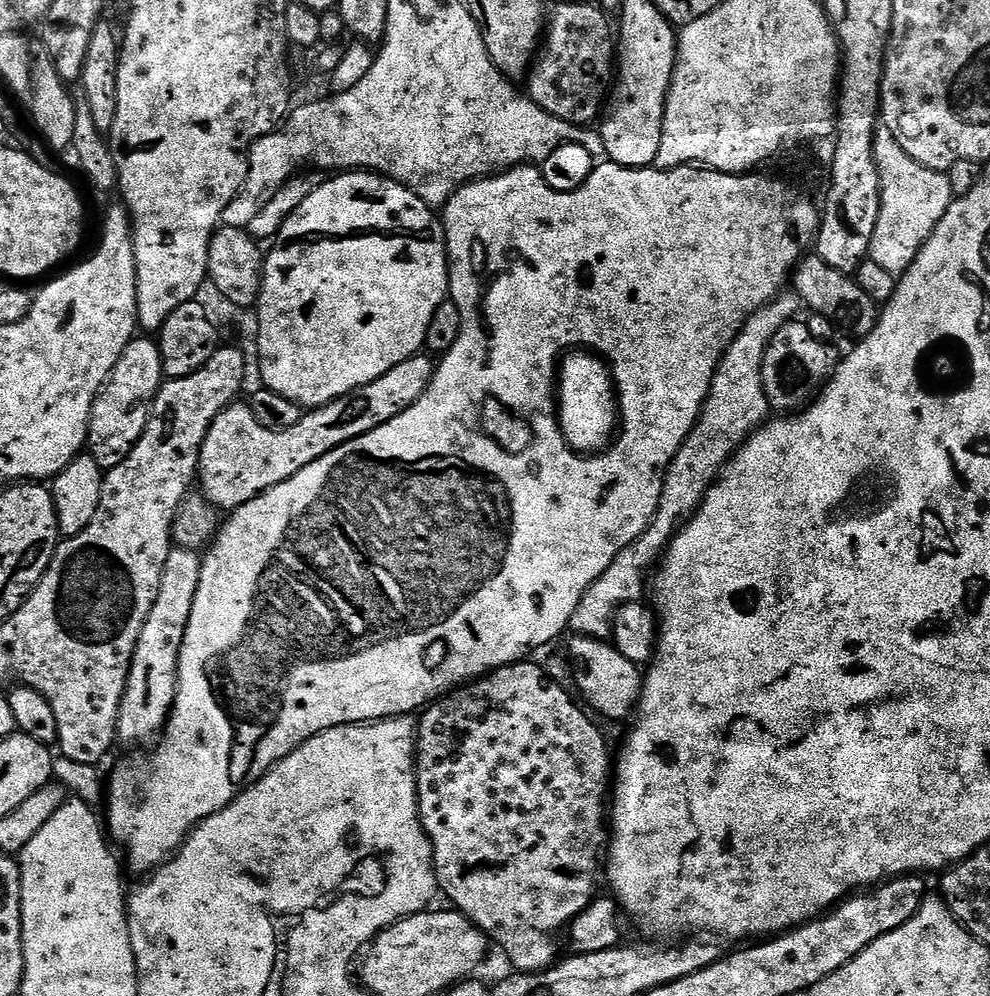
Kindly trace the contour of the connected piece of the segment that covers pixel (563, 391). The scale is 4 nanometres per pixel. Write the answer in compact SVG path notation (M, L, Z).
M567 353L557 373L557 407L560 429L573 452L593 455L603 451L613 439L619 421L619 403L607 363L593 353Z

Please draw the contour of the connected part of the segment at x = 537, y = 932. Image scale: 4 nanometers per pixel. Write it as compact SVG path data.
M521 662L498 668L486 676L453 688L419 713L416 729L416 797L424 833L432 843L432 864L436 867L439 891L443 895L445 892L452 903L449 905L468 917L468 921L475 924L493 945L504 947L509 962L518 971L540 974L558 960L556 940L552 935L563 928L565 931L576 917L587 910L597 895L596 871L599 868L601 871L602 849L606 844L606 801L610 796L610 773L614 760L611 755L608 757L608 744L595 724L597 721L577 703L571 691L568 693L558 681L551 680L538 665L532 663Z

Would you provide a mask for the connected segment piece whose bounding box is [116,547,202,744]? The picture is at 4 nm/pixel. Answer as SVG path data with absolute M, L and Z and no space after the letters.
M173 547L172 553L166 558L158 586L158 598L142 626L142 634L138 634L138 646L132 655L130 674L116 719L119 739L128 744L144 744L152 739L155 741L168 723L178 686L180 647L190 622L194 594L198 594L201 563L201 557L191 548Z

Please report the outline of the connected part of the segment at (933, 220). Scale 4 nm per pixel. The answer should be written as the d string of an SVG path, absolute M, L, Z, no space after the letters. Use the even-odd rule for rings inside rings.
M886 127L876 129L872 157L880 179L880 209L878 226L874 226L868 254L878 262L878 266L890 270L890 274L899 278L914 262L914 258L918 258L922 246L930 234L934 234L938 222L942 222L942 214L946 214L954 197L947 175L914 162L914 158L910 158L910 154L898 146L894 134L890 134Z

